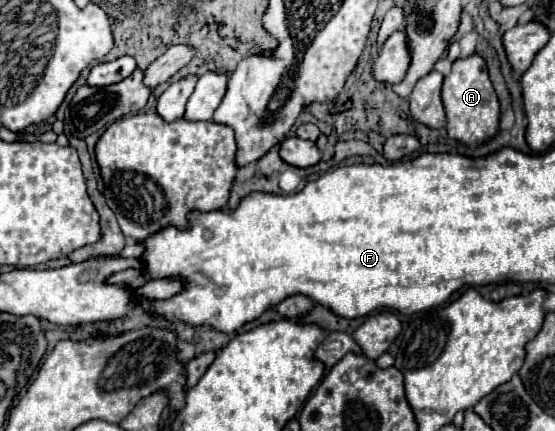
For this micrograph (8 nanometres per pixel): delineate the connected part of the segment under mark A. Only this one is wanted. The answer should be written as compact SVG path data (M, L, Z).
M470 54L466 58L458 58L452 64L452 72L444 78L442 84L442 102L448 116L446 128L450 138L460 140L464 144L472 144L476 140L488 140L498 132L500 102L488 76L486 60L482 56Z

